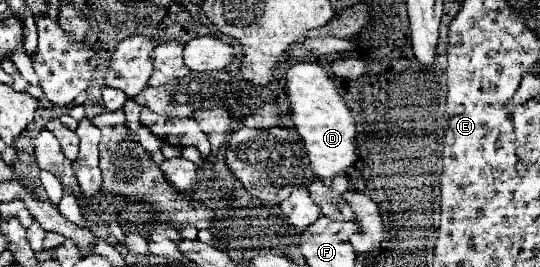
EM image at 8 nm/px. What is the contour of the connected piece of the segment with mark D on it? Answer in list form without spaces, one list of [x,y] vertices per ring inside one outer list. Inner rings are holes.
[[[298,62],[286,72],[286,94],[290,98],[290,114],[294,118],[294,128],[300,134],[304,150],[310,158],[312,172],[330,184],[336,174],[344,174],[350,164],[354,164],[356,140],[354,140],[354,120],[352,112],[338,94],[334,80],[326,76],[316,62]]]

